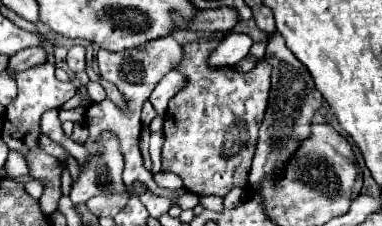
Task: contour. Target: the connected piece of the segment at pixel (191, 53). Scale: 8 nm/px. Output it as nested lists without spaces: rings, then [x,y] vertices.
[[[221,33],[213,39],[199,39],[183,45],[183,61],[175,65],[187,77],[187,87],[183,87],[171,101],[165,113],[163,125],[163,171],[177,173],[183,179],[183,187],[195,195],[219,195],[225,197],[233,187],[247,187],[247,173],[257,143],[257,129],[263,121],[269,87],[271,87],[272,67],[262,59],[253,71],[239,73],[235,67],[211,67],[209,57],[221,43]]]

